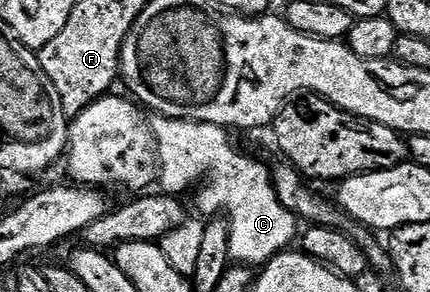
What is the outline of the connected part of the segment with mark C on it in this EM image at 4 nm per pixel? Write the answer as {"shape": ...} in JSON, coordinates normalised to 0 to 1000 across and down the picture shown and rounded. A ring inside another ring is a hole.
{"shape":[[[374,397],[351,401],[347,421],[367,497],[374,647],[384,661],[423,671],[440,637],[479,610],[460,664],[460,705],[479,740],[521,740],[533,760],[537,901],[607,918],[644,870],[672,860],[681,829],[686,839],[698,801],[698,750],[651,699],[637,651],[630,572],[560,527],[533,473],[537,462],[528,435]]]}

